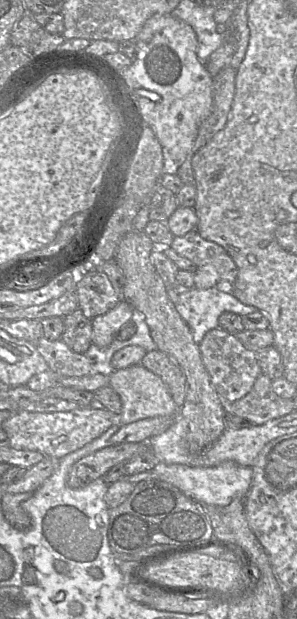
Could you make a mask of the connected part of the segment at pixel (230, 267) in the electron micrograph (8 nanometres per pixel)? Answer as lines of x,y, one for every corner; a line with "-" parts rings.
196,231
183,236
174,236
170,247
180,256
190,260
197,268
212,265
219,276
220,285
231,287
237,276
237,267
220,245
205,240

